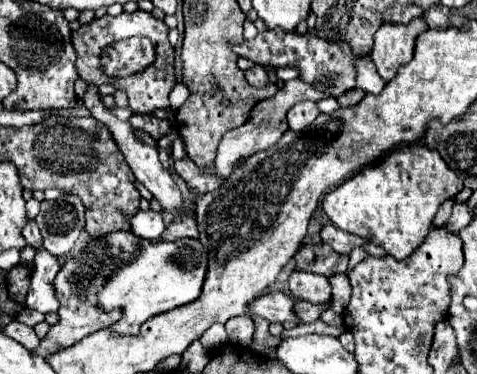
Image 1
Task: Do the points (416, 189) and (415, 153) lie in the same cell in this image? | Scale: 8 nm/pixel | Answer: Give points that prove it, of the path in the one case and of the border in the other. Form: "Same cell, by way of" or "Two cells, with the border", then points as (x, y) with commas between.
Same cell, by way of (415, 172)

